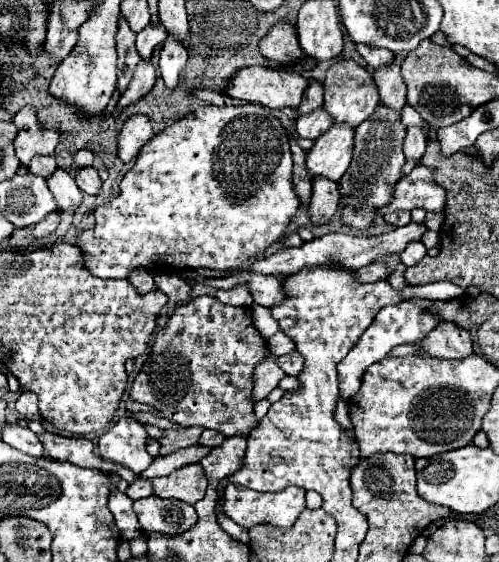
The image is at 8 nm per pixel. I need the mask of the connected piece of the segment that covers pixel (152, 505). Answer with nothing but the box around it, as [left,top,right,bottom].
[134,495,198,535]

